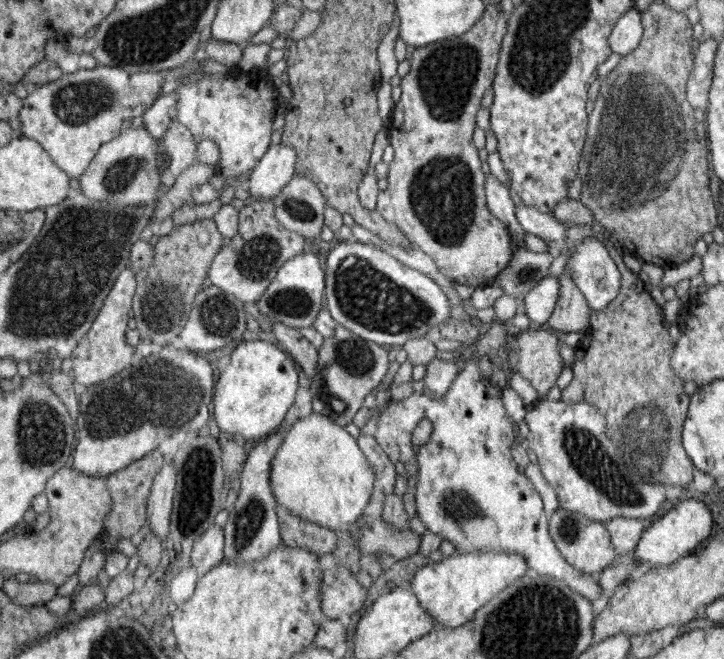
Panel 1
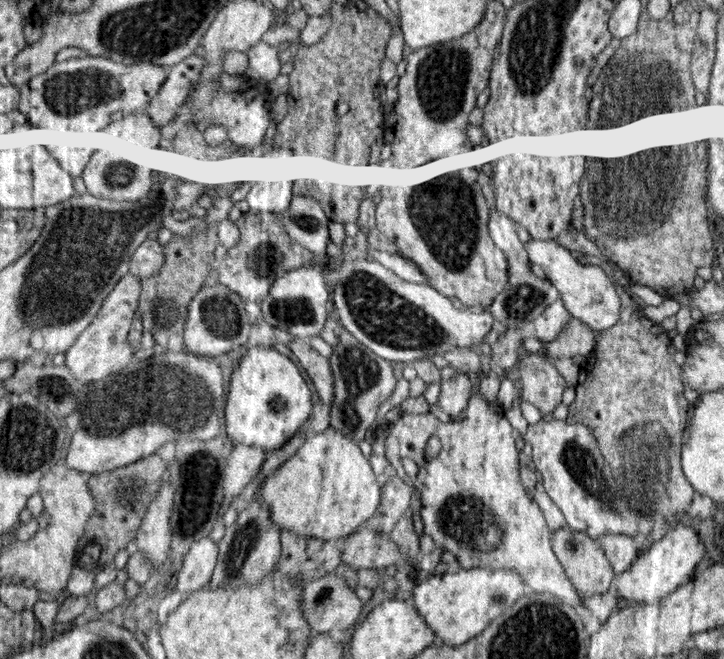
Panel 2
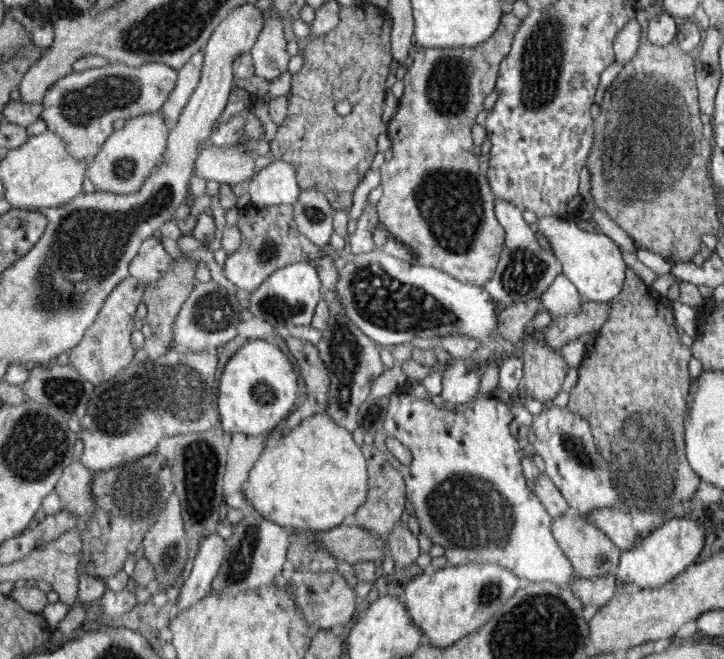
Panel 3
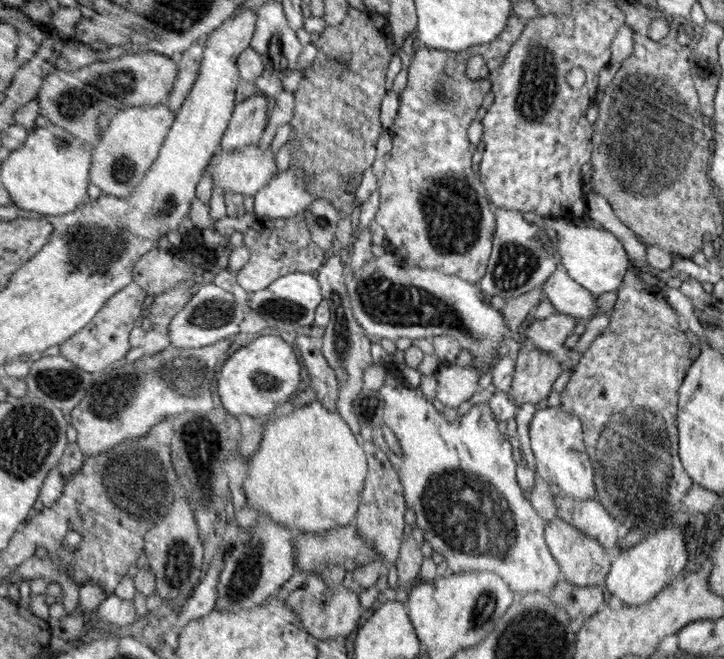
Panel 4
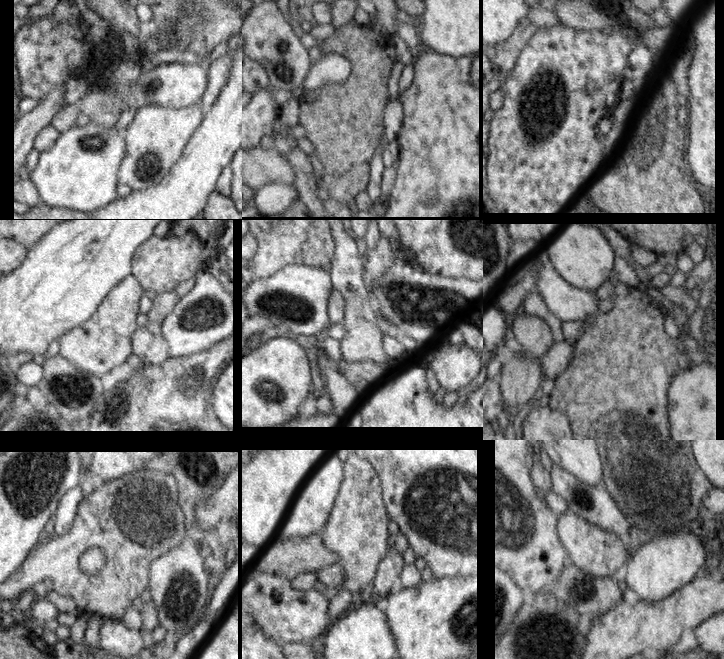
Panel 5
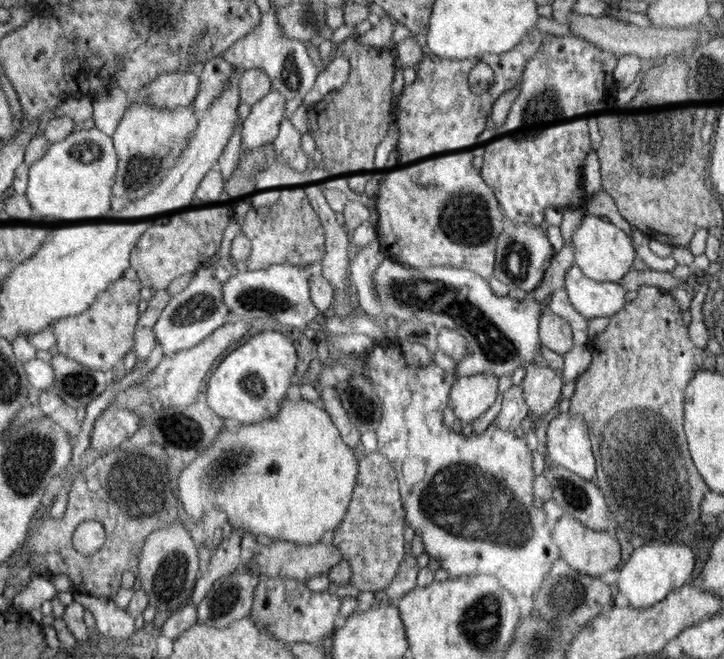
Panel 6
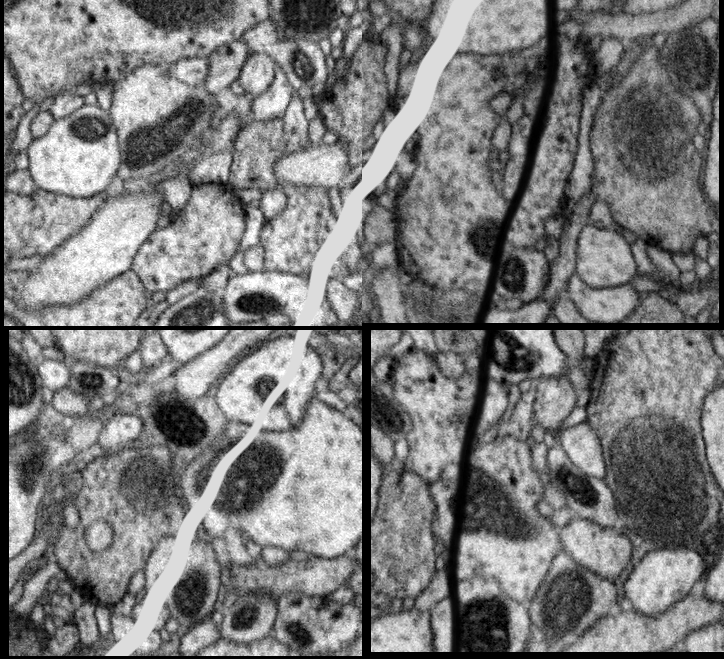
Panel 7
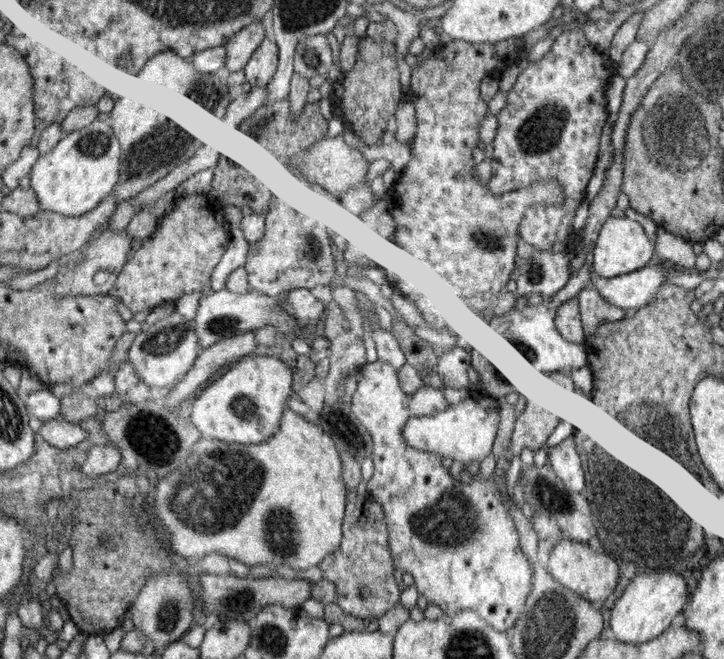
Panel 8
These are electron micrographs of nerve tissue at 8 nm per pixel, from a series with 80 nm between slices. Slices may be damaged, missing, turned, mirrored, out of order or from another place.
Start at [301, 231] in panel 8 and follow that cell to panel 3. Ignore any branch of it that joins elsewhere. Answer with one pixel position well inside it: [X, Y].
[270, 240]

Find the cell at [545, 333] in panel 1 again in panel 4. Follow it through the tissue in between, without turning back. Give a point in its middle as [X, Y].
[535, 372]

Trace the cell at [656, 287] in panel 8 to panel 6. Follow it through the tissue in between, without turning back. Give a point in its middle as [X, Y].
[592, 298]

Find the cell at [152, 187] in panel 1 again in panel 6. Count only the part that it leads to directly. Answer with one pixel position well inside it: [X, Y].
[149, 144]

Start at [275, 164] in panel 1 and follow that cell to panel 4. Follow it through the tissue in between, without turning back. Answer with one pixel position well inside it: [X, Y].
[283, 198]

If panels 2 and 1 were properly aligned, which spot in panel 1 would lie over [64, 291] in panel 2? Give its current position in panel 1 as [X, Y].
[64, 292]

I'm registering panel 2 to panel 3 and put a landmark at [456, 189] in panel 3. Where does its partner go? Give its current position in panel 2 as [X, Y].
[454, 204]

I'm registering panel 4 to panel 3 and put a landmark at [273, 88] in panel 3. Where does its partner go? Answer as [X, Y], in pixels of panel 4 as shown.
[276, 83]

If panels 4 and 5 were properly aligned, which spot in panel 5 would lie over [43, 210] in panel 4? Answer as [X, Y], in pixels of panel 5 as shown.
[63, 206]

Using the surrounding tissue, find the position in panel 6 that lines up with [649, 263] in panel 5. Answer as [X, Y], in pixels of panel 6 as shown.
[664, 258]

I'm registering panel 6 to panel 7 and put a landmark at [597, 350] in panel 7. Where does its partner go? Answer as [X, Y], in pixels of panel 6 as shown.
[584, 343]

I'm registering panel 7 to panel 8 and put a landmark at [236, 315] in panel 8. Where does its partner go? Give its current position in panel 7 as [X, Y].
[258, 296]

